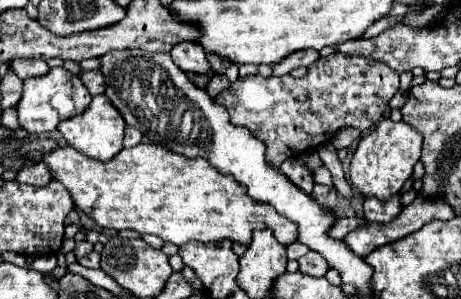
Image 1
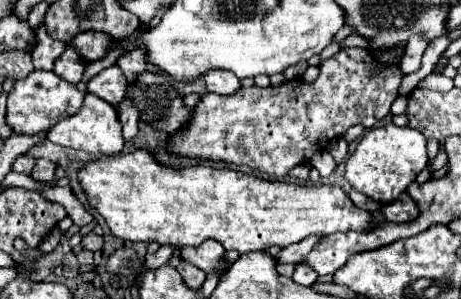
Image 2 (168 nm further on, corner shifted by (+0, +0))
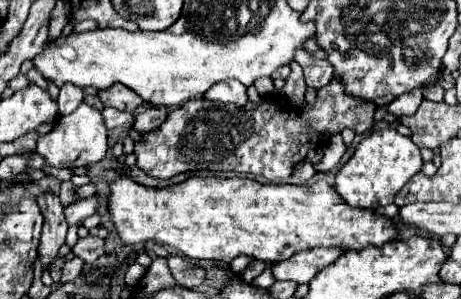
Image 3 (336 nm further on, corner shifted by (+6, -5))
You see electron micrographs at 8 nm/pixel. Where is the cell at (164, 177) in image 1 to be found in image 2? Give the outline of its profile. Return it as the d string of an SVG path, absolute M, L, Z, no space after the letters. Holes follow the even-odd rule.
M136 149L132 153L120 153L120 155L112 155L112 157L100 157L100 159L92 159L88 161L80 171L78 171L78 181L80 181L80 187L82 191L86 193L90 205L104 217L104 221L108 223L112 235L124 239L124 241L158 241L160 245L174 245L174 247L184 247L184 245L200 245L204 243L206 239L216 239L224 245L224 249L236 249L240 253L248 253L248 251L262 251L262 249L268 249L272 245L278 245L278 247L288 247L292 243L298 243L302 241L304 237L308 235L330 235L330 233L336 233L336 231L364 231L366 227L370 227L370 213L364 211L364 209L358 209L350 197L342 191L340 185L296 185L296 183L284 183L284 181L266 181L266 179L260 179L256 175L248 175L248 173L240 173L240 171L234 171L234 169L214 169L214 167L208 167L208 165L192 165L192 167L184 167L184 169L172 169L172 167L166 167L162 163L156 161L156 157L152 155L152 151L146 151L146 149Z

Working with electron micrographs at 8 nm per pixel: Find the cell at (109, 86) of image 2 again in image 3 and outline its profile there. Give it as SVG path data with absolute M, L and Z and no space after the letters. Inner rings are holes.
M114 84L108 90L98 92L98 98L102 100L104 106L116 108L116 110L124 110L124 112L134 112L144 104L142 98L136 92L128 90L126 86L120 86L120 84Z

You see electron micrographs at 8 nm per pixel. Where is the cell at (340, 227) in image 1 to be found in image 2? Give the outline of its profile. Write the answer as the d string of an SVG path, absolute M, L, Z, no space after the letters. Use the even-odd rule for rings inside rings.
M306 237L306 241L298 241L298 245L288 245L280 251L280 255L276 257L278 263L302 263L302 257L306 257L306 253L312 251L312 247L320 241L322 237Z

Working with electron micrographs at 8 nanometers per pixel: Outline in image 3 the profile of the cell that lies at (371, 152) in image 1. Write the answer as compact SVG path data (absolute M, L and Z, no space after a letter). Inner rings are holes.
M394 128L376 130L356 146L354 156L340 168L334 180L334 188L350 206L376 210L394 202L394 196L416 172L422 170L422 164L420 148L408 136L398 134Z

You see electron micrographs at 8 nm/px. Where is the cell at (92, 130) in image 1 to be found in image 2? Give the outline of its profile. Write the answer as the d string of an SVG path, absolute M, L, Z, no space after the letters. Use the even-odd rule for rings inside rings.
M86 93L86 99L84 99L84 105L82 109L60 121L58 125L54 125L54 129L48 131L46 135L52 143L56 145L62 145L62 147L72 147L72 149L80 149L80 151L86 151L86 153L100 153L100 155L118 155L122 153L124 149L124 139L122 139L122 125L118 121L118 113L116 113L116 107L106 103L104 99L96 97L96 95L90 95Z

